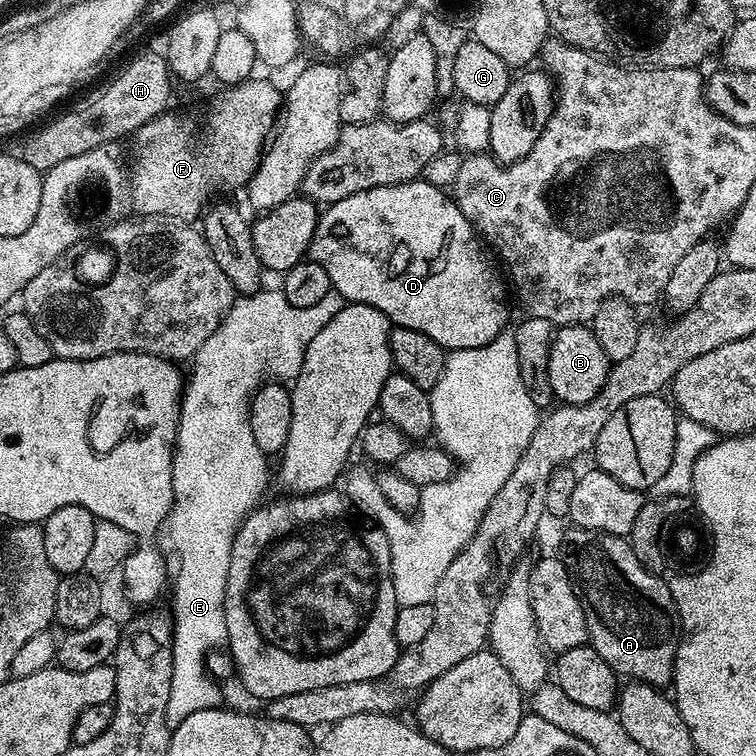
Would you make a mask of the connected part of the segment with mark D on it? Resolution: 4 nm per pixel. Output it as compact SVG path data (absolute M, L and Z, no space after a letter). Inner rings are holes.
M417 178L415 180L407 180L404 184L391 184L390 186L378 186L377 188L371 188L370 190L362 190L361 192L355 192L350 194L346 198L342 198L338 202L327 205L319 213L318 219L316 221L316 229L314 230L314 238L310 242L308 247L307 259L318 262L326 270L326 274L330 274L330 282L332 283L333 289L338 293L339 296L343 296L345 301L351 302L353 304L365 304L366 306L374 306L378 311L387 318L397 328L409 328L410 330L418 330L422 334L426 334L426 338L434 338L434 342L438 342L445 350L455 350L458 348L477 348L478 346L486 346L498 333L505 331L506 325L504 324L508 320L508 304L504 301L504 284L505 281L502 279L500 281L500 276L496 273L496 268L491 264L490 261L484 260L485 249L482 247L481 237L478 235L475 228L473 228L472 223L469 222L462 214L462 210L456 204L455 199L443 187L436 187L431 185L430 182L424 180L423 178Z

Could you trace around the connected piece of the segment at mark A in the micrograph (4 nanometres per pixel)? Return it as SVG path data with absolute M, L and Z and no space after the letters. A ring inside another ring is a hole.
M569 527L560 548L566 570L572 579L574 590L588 627L588 644L615 670L617 677L632 682L652 684L664 690L671 685L672 671L676 661L676 651L680 645L682 629L676 603L667 583L655 572L647 572L638 562L631 543L623 536L611 536L605 532L591 532L585 528Z

